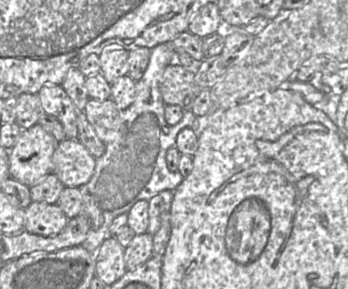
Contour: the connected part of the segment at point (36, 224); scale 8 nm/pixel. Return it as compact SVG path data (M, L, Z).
M32 202L24 210L25 231L44 237L54 237L66 227L69 218L56 204Z

